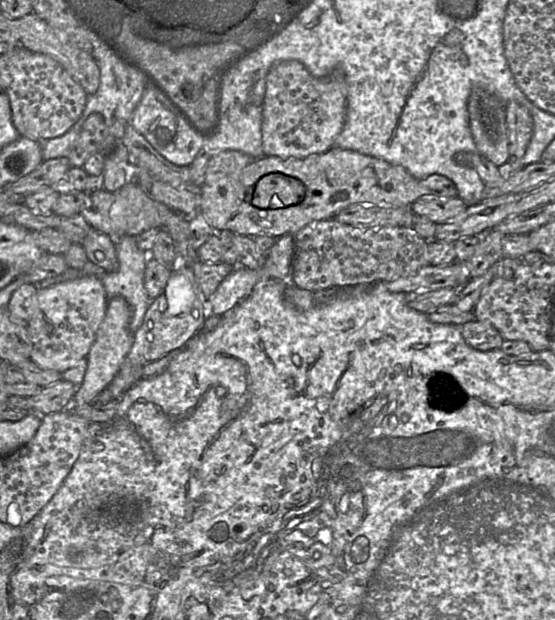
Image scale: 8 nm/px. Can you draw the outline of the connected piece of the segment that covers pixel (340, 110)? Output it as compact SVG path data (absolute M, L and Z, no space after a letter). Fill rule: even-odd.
M296 60L274 65L266 78L262 119L264 156L301 159L328 151L341 132L347 109L347 87L342 76L319 78Z

